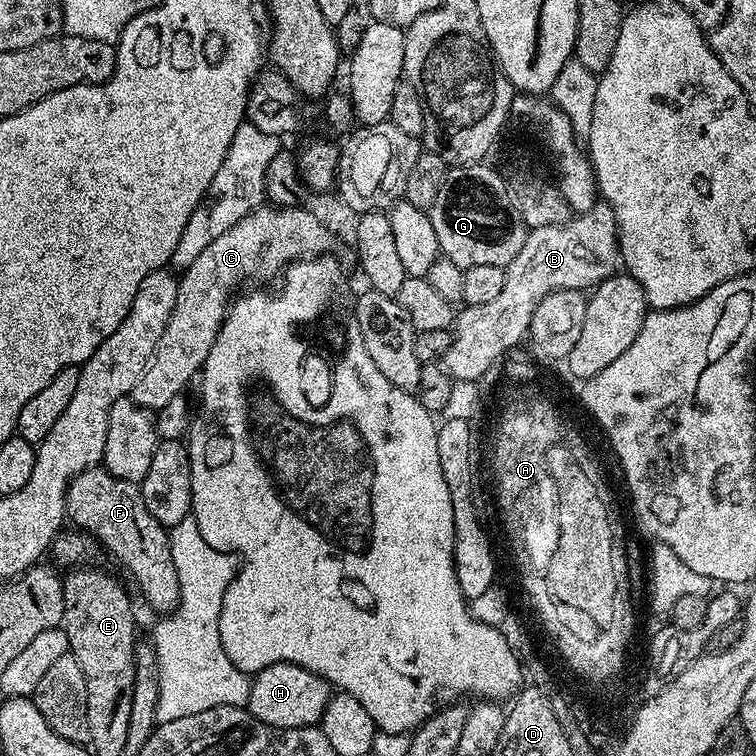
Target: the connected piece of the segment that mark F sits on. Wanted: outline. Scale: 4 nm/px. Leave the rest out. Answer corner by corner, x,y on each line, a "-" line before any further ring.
103,466
87,468
68,483
66,516
77,529
83,530
112,551
121,566
132,575
138,591
156,614
171,614
180,603
178,570
174,570
174,554
168,537
169,529
163,528
146,510
140,486
134,480
119,480

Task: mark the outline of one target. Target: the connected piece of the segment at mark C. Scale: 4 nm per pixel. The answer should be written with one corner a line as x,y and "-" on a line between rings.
304,206
255,208
242,218
242,222
230,226
226,234
214,238
214,242
198,254
198,259
183,269
179,277
178,302
174,302
170,322
162,338
158,338
154,354
132,387
130,398
133,403
157,412
171,398
181,395
192,379
197,379
210,354
210,346
214,346
214,338
218,338
220,323
228,314
230,301
239,284
247,280
272,280
276,275
277,279
288,265
325,255
331,249
328,248
332,244
331,230
306,209

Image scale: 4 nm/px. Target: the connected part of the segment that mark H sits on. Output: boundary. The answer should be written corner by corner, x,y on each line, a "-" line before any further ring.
290,662
271,664
251,677
246,711
275,728
311,728
319,725
334,695
328,681

